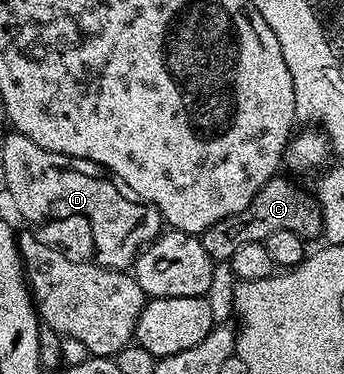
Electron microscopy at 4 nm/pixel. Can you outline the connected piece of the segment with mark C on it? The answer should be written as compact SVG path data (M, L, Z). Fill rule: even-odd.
M283 177L270 178L265 188L253 196L249 208L237 212L237 216L225 216L225 220L217 220L217 224L201 235L205 252L209 252L212 262L230 262L237 248L254 242L263 243L272 232L297 232L297 236L305 240L318 239L322 235L323 213L319 202L308 191L306 194L297 183Z

